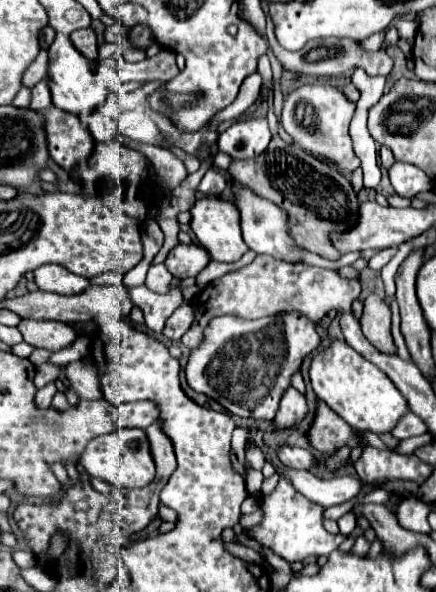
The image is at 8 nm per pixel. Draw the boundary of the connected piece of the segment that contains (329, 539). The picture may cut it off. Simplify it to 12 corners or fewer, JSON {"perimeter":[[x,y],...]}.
{"perimeter":[[285,479],[249,533],[285,561],[329,555],[347,537]]}

